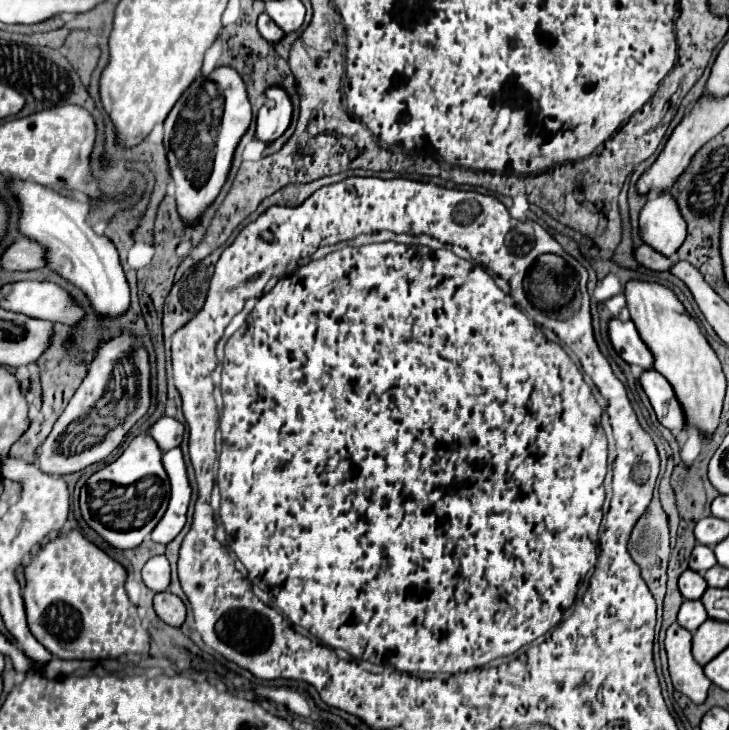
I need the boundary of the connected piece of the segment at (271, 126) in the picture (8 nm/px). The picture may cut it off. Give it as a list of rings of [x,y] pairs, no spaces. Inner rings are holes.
[[[272,86],[266,90],[266,98],[274,102],[274,106],[262,106],[256,116],[256,138],[262,142],[272,142],[280,138],[292,122],[292,100],[288,92],[280,86]]]

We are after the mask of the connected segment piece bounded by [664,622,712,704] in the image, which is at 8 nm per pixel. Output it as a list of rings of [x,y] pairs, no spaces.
[[[674,622],[666,630],[664,646],[668,654],[668,672],[670,672],[674,690],[686,694],[694,704],[702,704],[706,700],[706,694],[712,682],[706,678],[702,666],[694,660],[690,652],[692,634]]]

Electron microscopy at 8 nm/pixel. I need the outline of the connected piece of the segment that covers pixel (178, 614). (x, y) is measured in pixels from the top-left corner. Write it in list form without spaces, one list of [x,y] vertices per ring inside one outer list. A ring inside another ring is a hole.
[[[160,592],[160,594],[154,596],[154,610],[156,610],[156,614],[162,622],[176,626],[176,628],[180,628],[186,620],[184,602],[170,592]]]

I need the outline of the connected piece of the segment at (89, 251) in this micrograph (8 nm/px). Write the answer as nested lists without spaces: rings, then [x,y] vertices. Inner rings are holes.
[[[12,180],[10,190],[18,196],[22,206],[20,232],[46,248],[48,266],[72,284],[80,286],[100,316],[116,318],[124,314],[130,304],[130,288],[124,278],[116,246],[106,236],[98,236],[86,224],[86,214],[90,210],[88,202],[66,198],[50,188],[22,180]]]

